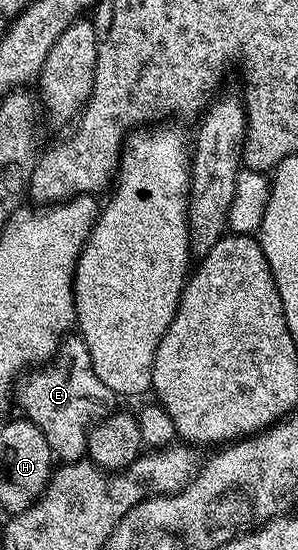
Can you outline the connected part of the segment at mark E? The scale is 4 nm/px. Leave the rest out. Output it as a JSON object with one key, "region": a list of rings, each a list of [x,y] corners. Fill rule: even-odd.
{"region":[[[67,336],[59,344],[53,355],[52,363],[35,368],[25,380],[21,382],[21,385],[23,384],[22,390],[20,390],[21,385],[17,390],[17,393],[19,392],[18,401],[22,404],[23,411],[26,412],[23,413],[25,420],[30,421],[36,427],[40,427],[44,439],[48,439],[48,447],[51,453],[59,462],[83,460],[86,457],[87,435],[99,421],[115,412],[116,395],[108,387],[104,387],[104,383],[100,383],[100,378],[97,377],[96,371],[92,367],[92,359],[88,355],[88,347],[82,342],[81,336]]]}

